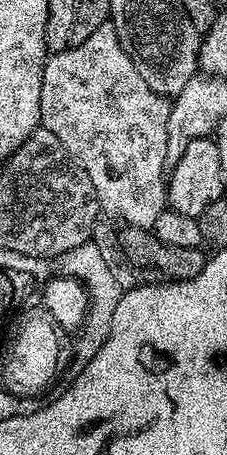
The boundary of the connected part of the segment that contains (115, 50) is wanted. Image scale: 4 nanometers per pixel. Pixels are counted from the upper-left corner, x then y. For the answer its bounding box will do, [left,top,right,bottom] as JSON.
[40,22,171,229]

